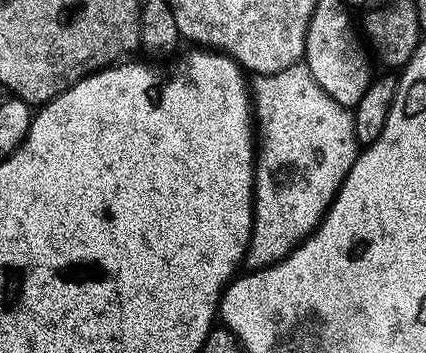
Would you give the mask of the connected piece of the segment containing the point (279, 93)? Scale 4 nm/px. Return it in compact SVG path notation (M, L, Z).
M306 62L293 65L276 75L261 75L250 84L253 115L257 120L257 154L255 156L255 206L251 220L251 245L246 266L251 269L271 267L315 232L335 194L341 189L349 169L359 156L361 144L355 136L355 117L321 89Z

